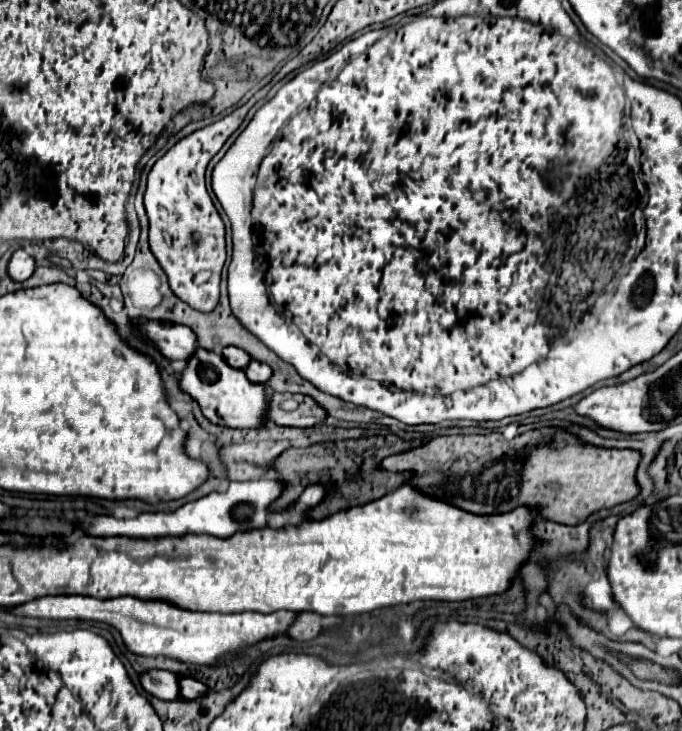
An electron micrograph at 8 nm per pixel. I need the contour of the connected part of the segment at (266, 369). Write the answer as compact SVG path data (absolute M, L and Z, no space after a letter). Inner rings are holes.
M252 360L252 362L246 366L244 374L246 374L248 380L254 382L254 384L266 384L266 382L270 380L270 376L272 376L272 368L270 368L268 364L264 364L264 362Z

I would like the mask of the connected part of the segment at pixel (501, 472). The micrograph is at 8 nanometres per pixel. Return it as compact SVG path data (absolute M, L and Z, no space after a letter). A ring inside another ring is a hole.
M536 428L516 436L512 442L506 442L500 432L492 432L486 436L442 436L426 442L424 446L388 456L380 462L380 470L394 472L412 472L412 478L406 482L428 494L432 498L440 498L456 508L478 516L502 514L520 506L532 508L540 518L576 526L584 522L592 512L600 508L612 508L616 504L632 500L640 488L634 480L636 468L640 462L640 454L634 450L604 450L594 446L582 446L574 436L558 430L558 428Z

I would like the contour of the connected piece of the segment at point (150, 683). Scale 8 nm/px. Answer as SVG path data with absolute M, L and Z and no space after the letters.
M150 670L140 676L142 688L160 698L160 700L176 700L180 698L178 694L178 674L168 672L168 670Z

